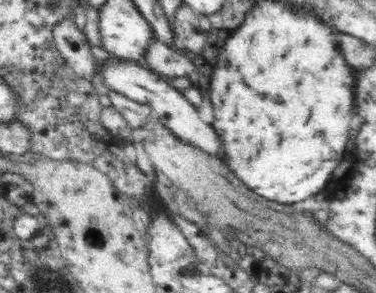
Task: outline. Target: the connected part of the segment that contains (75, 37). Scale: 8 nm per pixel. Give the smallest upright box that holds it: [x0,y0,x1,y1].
[53,17,97,80]

